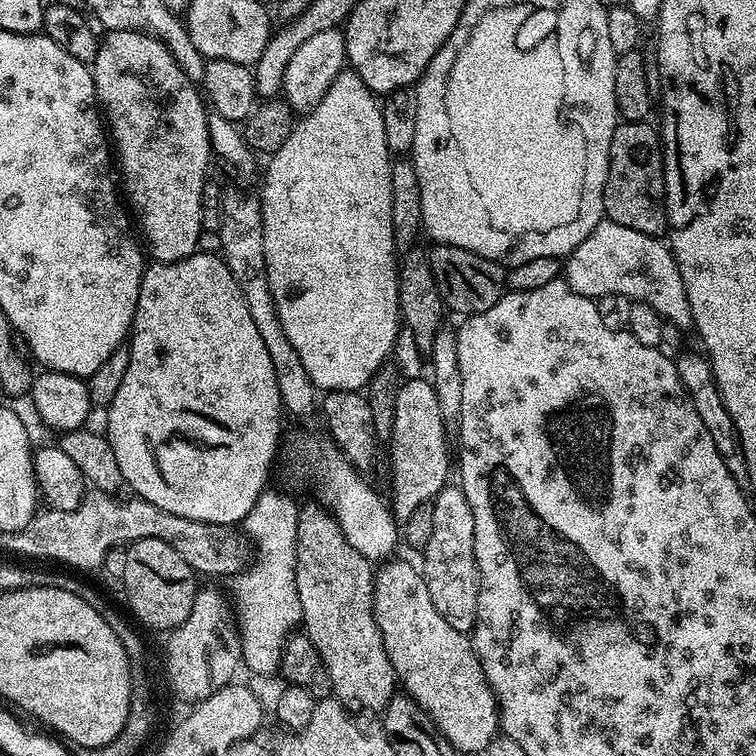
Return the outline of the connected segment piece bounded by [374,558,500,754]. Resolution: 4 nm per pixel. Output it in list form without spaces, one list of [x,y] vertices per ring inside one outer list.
[[[389,559],[375,569],[376,578],[376,621],[384,639],[386,654],[390,654],[390,662],[396,671],[396,679],[403,691],[415,700],[436,725],[441,736],[456,749],[457,753],[483,753],[490,742],[497,736],[500,728],[500,705],[496,703],[496,695],[486,682],[486,674],[476,656],[476,649],[465,633],[454,630],[442,614],[438,614],[430,590],[426,590],[424,573],[419,567],[407,564],[404,560]]]

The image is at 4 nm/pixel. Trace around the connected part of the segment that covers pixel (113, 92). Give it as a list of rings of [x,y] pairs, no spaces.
[[[130,30],[109,31],[105,36],[108,37],[100,40],[100,49],[96,51],[96,58],[90,65],[92,81],[96,84],[96,99],[110,125],[110,140],[118,161],[118,176],[122,181],[123,191],[124,188],[128,191],[127,203],[130,208],[132,203],[131,211],[134,213],[139,235],[150,256],[152,251],[153,261],[169,264],[197,251],[201,231],[202,190],[205,180],[210,176],[208,160],[213,159],[208,133],[210,112],[202,99],[201,89],[188,80],[186,74],[182,74],[178,62],[157,36]]]

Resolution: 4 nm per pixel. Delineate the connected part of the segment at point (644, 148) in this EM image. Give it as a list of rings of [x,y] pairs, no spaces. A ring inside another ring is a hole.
[[[630,120],[617,123],[614,138],[610,138],[610,162],[604,187],[604,214],[618,226],[630,226],[638,234],[650,234],[660,238],[668,231],[668,215],[664,209],[664,146],[659,131],[651,123]]]

